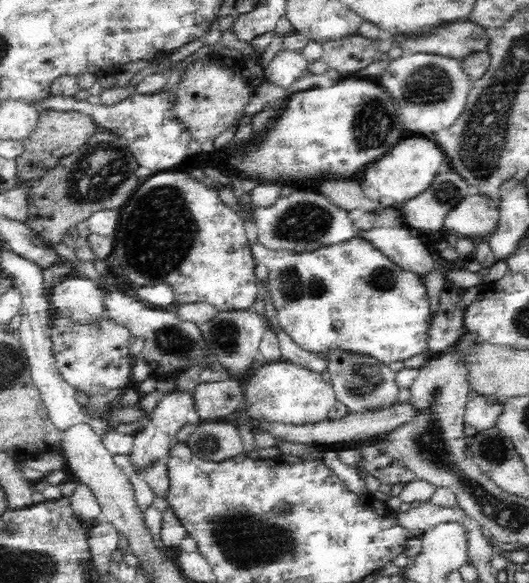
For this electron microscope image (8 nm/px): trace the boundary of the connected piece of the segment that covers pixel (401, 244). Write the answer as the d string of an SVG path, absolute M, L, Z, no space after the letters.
M406 226L364 229L356 237L372 243L400 268L413 271L422 277L435 267L439 258L430 253L418 235L413 235L413 231Z

